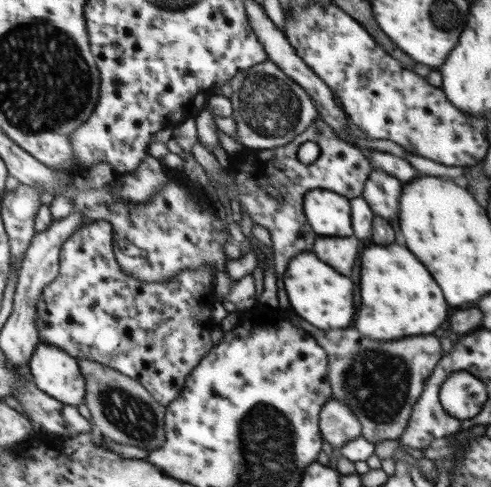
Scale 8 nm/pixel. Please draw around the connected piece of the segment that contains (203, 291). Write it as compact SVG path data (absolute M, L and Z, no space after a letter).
M89 221L62 243L59 275L44 287L38 299L38 335L42 343L60 347L74 358L100 362L140 382L166 407L181 396L186 376L212 349L210 332L216 328L212 320L212 306L216 302L212 292L213 270L210 265L202 265L198 269L183 270L172 280L142 282L122 270L117 261L114 236L111 222Z

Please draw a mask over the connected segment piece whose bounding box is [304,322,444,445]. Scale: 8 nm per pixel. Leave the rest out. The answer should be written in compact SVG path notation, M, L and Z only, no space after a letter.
M304 322L317 344L328 355L328 376L332 396L342 400L361 424L361 436L376 445L385 440L397 440L410 420L414 403L420 398L428 378L434 372L444 352L436 336L414 336L394 342L374 342L362 338L356 328L318 330Z

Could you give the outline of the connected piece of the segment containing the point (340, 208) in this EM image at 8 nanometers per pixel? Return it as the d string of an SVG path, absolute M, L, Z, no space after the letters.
M316 188L304 197L303 209L316 234L322 236L352 236L350 201L332 190Z

